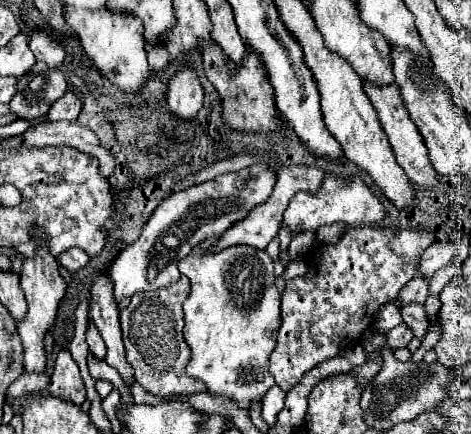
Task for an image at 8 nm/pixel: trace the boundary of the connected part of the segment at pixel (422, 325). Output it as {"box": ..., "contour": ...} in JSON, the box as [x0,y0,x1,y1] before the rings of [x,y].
{"box":[402,304,430,340],"contour":[[[412,304],[412,306],[402,306],[402,320],[404,320],[404,324],[414,332],[416,338],[422,340],[422,338],[426,336],[430,322],[428,322],[428,318],[426,318],[424,306],[416,306],[416,304]]]}

